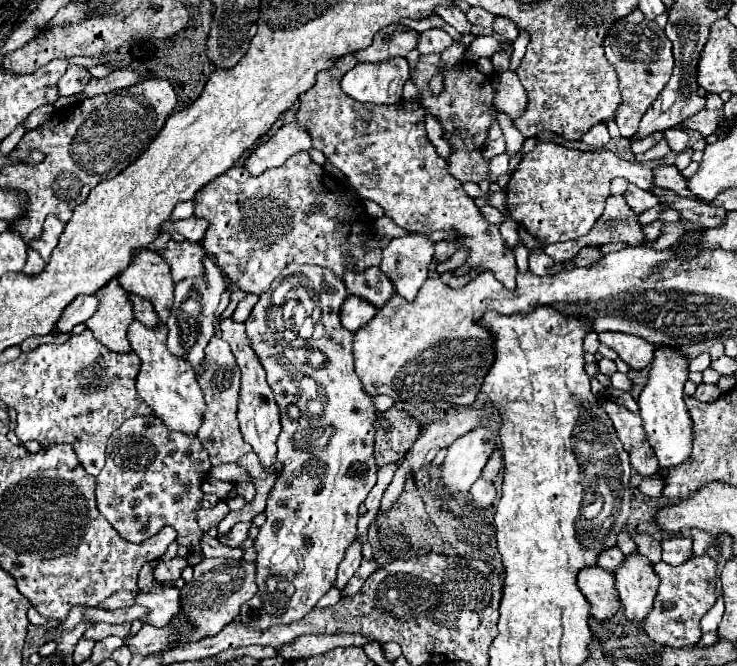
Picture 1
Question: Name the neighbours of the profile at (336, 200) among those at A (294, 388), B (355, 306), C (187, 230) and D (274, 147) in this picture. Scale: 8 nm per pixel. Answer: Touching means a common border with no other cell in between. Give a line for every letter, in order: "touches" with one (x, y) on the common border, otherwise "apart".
A: touches (329, 271)
B: apart
C: touches (207, 225)
D: touches (273, 167)

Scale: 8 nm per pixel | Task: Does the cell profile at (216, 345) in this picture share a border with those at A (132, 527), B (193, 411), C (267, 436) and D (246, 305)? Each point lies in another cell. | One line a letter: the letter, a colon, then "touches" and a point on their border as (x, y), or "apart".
A: touches (204, 448)
B: touches (203, 400)
C: touches (239, 392)
D: apart

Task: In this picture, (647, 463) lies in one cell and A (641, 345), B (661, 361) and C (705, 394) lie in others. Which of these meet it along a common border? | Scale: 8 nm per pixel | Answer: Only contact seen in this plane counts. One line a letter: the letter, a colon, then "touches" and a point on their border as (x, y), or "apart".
A: apart
B: touches (648, 439)
C: apart

